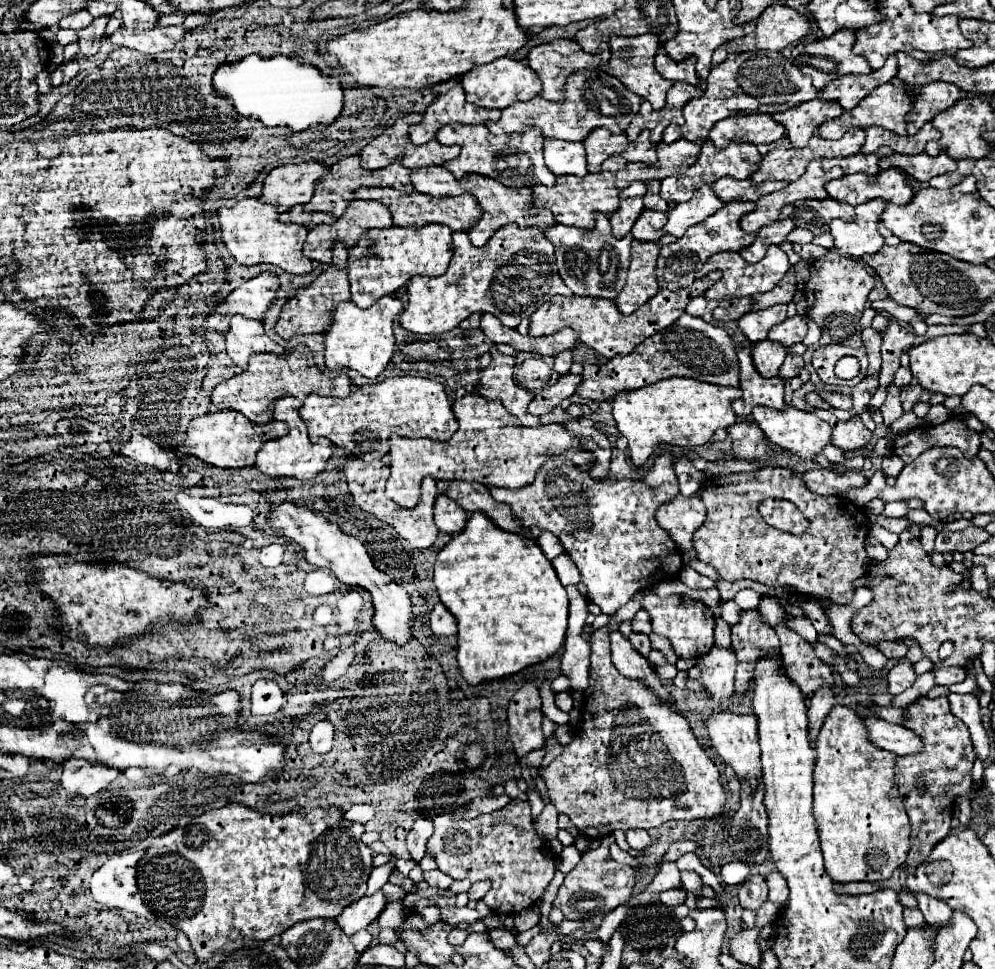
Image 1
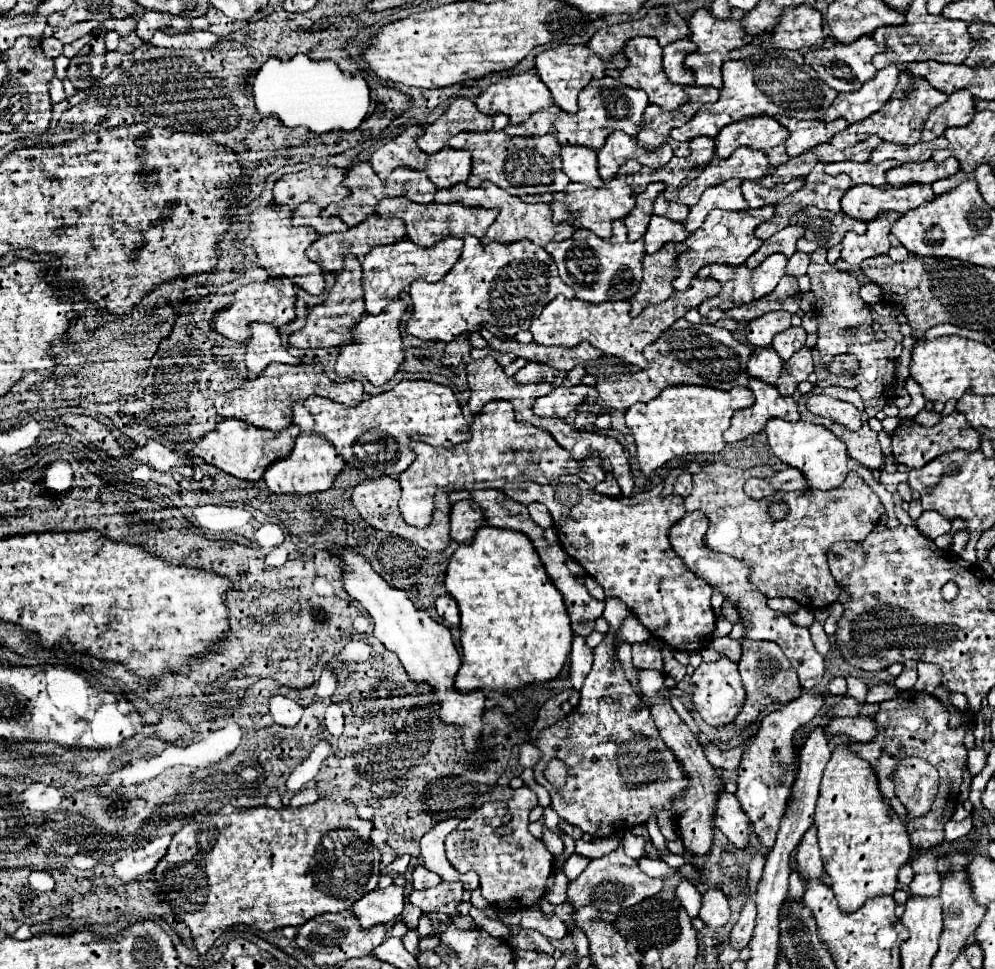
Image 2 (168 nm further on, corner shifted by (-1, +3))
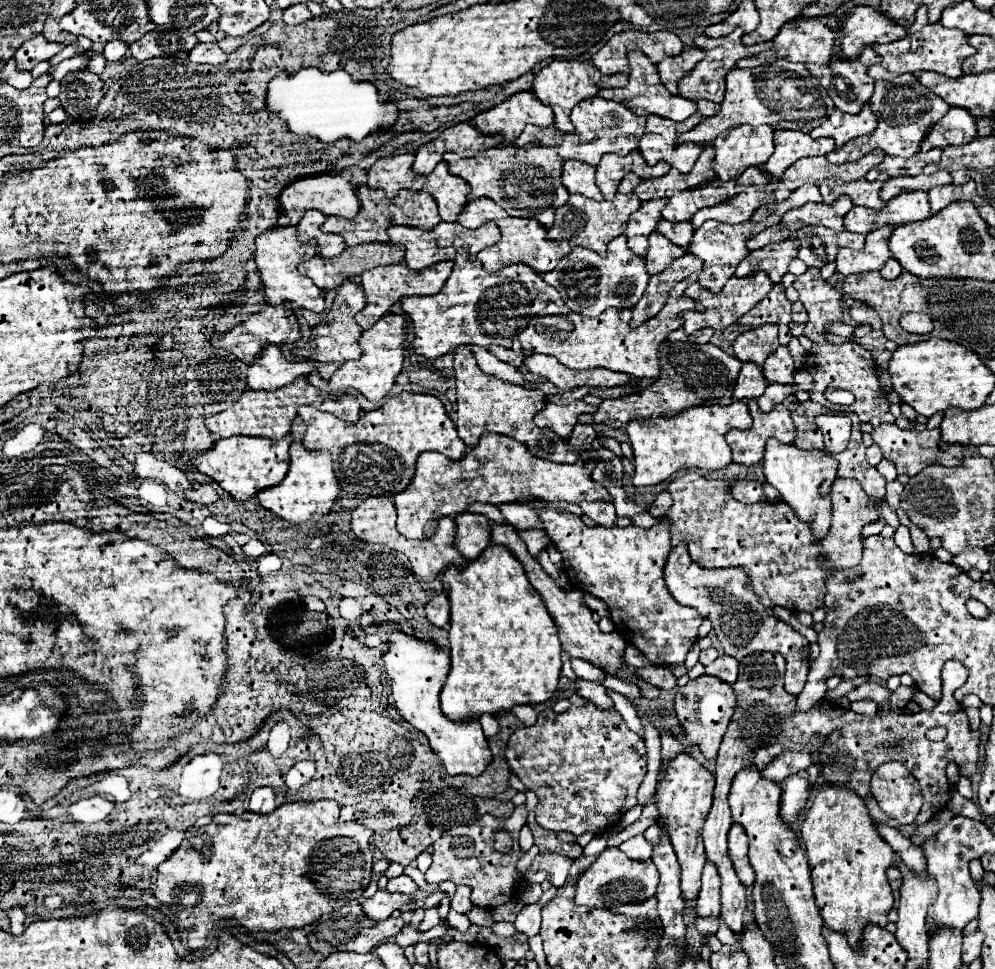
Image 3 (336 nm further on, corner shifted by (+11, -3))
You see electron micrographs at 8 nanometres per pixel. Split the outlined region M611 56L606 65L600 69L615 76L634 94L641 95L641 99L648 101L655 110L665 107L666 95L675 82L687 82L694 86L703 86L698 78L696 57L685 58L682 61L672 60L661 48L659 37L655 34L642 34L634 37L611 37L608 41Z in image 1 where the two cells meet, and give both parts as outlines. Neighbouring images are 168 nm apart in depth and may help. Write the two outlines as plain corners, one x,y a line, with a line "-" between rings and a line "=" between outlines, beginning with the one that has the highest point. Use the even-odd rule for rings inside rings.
650,33
634,37
618,36
611,37
608,44
611,56
606,65
602,65
600,69
618,78
630,92
641,95
641,99
648,101
653,109
660,110
665,107
667,92
674,83
663,78
654,66
655,55
661,48
659,37
=
660,48
655,55
654,66
657,72
667,81
687,82
694,86
703,86
703,81
698,78
696,69
696,57
685,58
682,61
672,60
666,51

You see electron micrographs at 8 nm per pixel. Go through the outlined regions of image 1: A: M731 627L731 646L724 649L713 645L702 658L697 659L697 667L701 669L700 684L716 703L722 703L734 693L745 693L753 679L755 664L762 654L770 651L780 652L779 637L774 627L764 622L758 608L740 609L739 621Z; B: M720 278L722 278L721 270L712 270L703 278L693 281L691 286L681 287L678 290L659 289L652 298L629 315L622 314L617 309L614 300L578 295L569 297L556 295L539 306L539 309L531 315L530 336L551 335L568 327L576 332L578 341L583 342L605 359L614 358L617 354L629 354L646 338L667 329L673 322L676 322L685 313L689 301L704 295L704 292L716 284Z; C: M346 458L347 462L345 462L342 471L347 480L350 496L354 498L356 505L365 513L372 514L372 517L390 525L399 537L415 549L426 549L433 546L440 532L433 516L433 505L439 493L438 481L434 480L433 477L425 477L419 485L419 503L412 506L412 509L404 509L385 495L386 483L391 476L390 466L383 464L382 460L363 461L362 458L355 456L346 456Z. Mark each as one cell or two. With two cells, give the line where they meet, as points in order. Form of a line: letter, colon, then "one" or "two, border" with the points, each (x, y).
A: two, border (730, 646), (737, 662), (734, 674), (735, 692)
B: one
C: one

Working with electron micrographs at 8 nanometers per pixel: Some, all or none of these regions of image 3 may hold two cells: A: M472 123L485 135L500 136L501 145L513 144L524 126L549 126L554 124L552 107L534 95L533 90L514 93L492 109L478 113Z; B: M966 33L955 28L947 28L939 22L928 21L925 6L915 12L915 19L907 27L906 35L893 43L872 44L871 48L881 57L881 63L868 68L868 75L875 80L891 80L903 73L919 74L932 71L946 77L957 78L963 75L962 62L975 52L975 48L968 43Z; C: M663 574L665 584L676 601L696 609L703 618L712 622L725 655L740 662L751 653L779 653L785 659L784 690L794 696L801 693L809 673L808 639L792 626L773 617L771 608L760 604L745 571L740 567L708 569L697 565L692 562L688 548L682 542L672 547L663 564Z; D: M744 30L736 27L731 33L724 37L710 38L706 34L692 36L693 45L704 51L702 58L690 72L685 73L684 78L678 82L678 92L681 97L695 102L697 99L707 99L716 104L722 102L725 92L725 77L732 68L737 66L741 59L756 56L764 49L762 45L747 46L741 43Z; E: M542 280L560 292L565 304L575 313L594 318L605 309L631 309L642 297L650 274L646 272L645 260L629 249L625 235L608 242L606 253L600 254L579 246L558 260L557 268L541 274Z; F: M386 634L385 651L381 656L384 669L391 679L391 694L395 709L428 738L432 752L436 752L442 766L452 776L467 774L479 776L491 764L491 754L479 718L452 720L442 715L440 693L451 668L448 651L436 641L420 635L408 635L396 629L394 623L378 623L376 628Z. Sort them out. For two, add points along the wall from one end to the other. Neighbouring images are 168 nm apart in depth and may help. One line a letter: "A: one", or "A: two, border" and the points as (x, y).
A: one
B: one
C: one
D: one
E: one
F: one

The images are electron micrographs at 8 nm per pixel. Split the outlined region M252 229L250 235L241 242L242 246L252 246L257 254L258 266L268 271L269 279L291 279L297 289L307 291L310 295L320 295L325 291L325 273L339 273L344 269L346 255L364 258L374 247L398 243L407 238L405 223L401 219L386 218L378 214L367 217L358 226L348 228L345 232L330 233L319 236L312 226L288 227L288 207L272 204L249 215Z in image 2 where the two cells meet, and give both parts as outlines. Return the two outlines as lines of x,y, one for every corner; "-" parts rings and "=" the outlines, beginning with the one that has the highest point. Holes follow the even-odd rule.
272,204
259,209
249,215
252,229
250,235
241,242
242,246
252,246
257,254
258,266
268,271
269,279
291,279
297,289
307,291
310,295
320,295
325,291
325,280
323,270
317,263
308,259
306,254
310,245
319,239
319,234
312,226
288,227
288,207
=
375,214
367,217
360,225
348,228
345,232
319,236
319,239
307,249
306,254
308,259
311,259
313,263
317,263
317,266
320,266
323,272
336,274
344,269
346,255
354,255
354,257
361,259
374,247
398,243
404,238
407,238
404,221

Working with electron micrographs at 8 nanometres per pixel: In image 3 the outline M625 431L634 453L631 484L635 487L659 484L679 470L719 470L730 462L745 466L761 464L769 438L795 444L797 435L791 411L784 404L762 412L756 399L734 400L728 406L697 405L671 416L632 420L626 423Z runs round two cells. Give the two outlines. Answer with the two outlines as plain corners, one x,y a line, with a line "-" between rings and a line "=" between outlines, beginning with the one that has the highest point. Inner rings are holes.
756,399
746,400
753,423
748,429
730,429
725,435
731,449
733,462
745,466
761,464
766,441
769,438
784,444
795,444
797,435
791,411
784,404
775,405
769,412
762,412
=
734,400
728,406
697,405
671,416
628,421
625,431
634,453
631,484
635,487
656,485
679,470
719,470
727,467
733,462
733,457
725,435
732,428
748,429
752,423
745,400

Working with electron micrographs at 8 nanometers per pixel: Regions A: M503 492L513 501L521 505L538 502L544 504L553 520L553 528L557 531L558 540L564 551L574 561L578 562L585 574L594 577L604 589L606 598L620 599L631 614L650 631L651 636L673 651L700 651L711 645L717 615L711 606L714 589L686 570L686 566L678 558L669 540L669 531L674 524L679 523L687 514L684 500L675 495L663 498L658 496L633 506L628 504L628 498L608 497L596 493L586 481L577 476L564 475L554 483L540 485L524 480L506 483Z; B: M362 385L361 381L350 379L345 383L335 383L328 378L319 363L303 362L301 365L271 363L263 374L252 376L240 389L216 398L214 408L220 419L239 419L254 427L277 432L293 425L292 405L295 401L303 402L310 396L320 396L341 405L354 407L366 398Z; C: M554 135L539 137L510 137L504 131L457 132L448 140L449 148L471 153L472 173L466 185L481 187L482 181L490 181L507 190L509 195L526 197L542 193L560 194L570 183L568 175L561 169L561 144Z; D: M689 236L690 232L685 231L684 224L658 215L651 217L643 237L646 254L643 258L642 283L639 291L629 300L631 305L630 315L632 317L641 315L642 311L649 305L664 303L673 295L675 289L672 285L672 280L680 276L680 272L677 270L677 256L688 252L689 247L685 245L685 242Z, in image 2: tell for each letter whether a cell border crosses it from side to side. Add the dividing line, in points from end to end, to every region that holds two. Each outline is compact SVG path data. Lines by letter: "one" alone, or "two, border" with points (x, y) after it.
A: one
B: one
C: one
D: two, border (684, 242), (666, 242), (656, 252), (646, 254)

